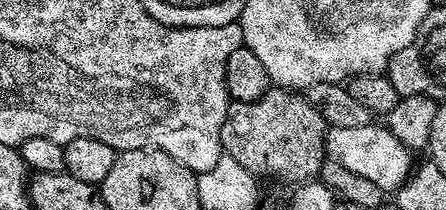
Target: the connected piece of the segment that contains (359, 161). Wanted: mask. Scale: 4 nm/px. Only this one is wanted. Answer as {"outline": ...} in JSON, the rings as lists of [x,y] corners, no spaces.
{"outline":[[[373,122],[356,129],[330,127],[326,132],[326,154],[342,163],[344,169],[352,169],[352,173],[360,173],[360,177],[368,177],[368,181],[380,185],[383,193],[397,192],[412,174],[411,149],[402,144],[389,127],[377,127]]]}

